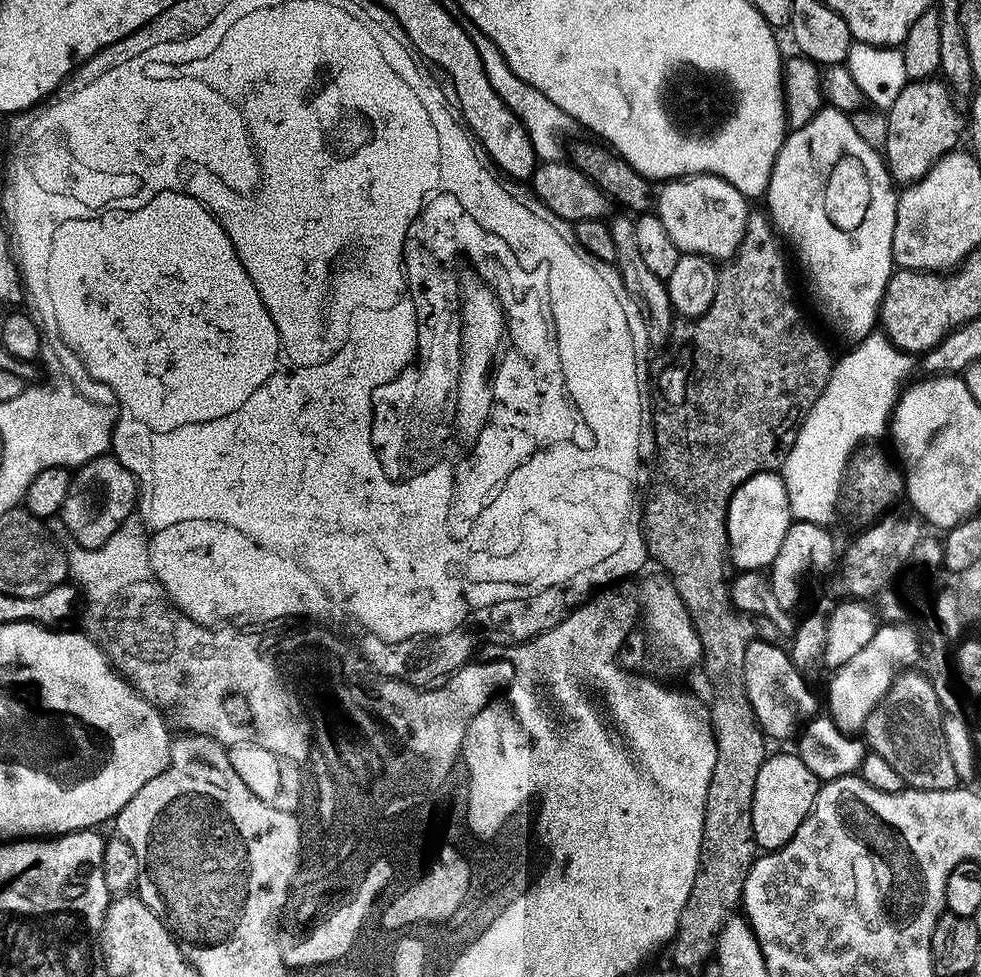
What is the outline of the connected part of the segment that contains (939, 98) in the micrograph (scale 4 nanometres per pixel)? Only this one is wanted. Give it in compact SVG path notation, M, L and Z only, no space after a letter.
M940 78L914 80L905 84L902 94L894 100L894 106L887 109L888 137L882 146L882 159L888 169L888 175L897 185L914 184L928 173L942 157L957 147L962 140L962 112L955 108L954 97L945 81Z

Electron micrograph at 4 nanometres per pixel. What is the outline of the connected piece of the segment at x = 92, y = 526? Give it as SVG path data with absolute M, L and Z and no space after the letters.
M115 455L99 456L71 473L72 484L64 497L64 524L75 543L84 548L100 548L126 523L133 519L138 481Z

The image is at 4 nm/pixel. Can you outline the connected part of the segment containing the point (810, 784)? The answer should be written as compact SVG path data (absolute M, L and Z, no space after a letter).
M795 751L776 752L769 755L761 764L754 782L754 798L752 799L752 829L757 849L774 852L786 846L790 838L802 826L802 822L812 812L821 781L802 762Z

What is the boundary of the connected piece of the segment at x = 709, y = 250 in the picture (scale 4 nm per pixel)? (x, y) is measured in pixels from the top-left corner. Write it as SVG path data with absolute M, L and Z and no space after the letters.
M701 174L661 183L654 200L654 212L681 253L693 252L713 262L727 262L736 255L744 237L750 215L748 204L749 197L721 176Z

